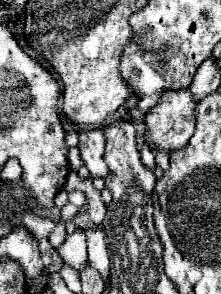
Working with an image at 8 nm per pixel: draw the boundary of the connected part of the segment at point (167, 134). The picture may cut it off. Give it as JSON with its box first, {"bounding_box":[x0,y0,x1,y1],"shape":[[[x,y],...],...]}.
{"bounding_box":[144,89,194,153],"shape":[[[178,89],[162,93],[160,101],[144,117],[144,143],[154,151],[174,153],[188,145],[194,133],[192,93]]]}

